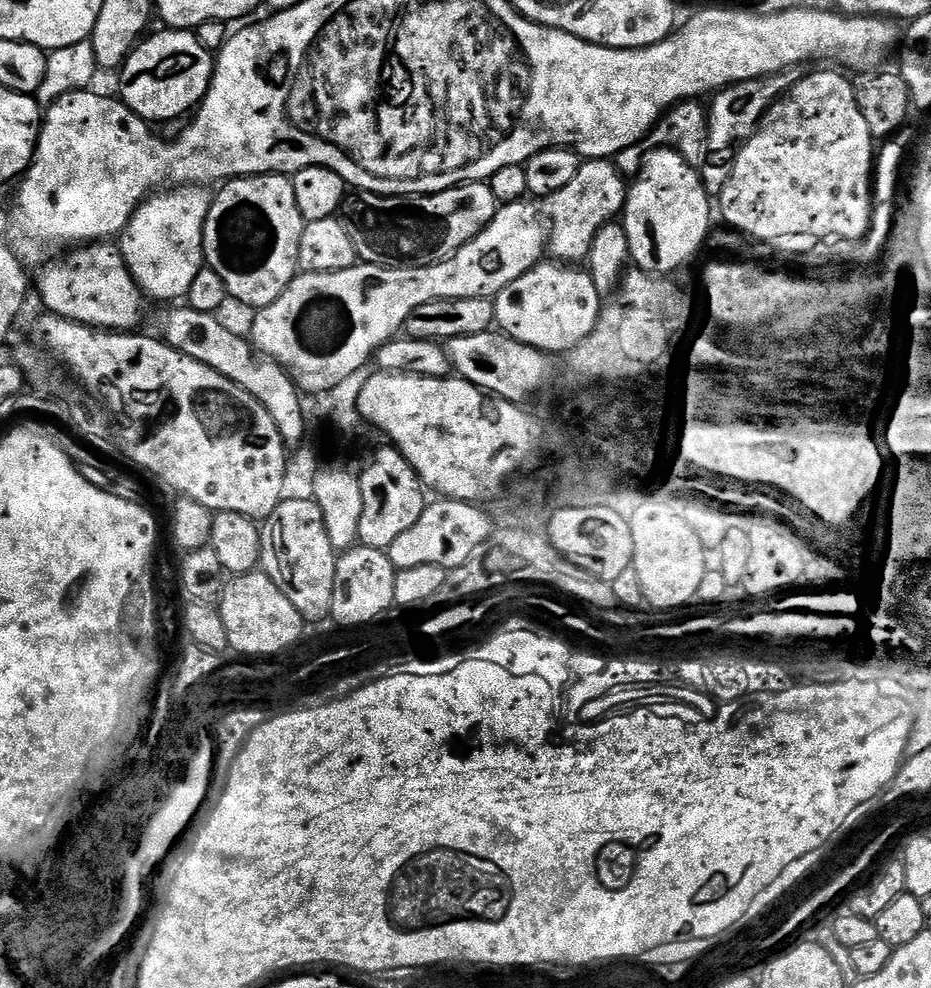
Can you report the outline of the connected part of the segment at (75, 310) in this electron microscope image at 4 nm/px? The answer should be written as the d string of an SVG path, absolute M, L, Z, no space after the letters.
M93 242L90 244L85 244L83 246L77 247L75 251L71 254L73 256L68 256L65 260L52 260L48 265L45 266L44 269L40 272L40 277L35 277L34 280L34 288L40 291L40 300L45 304L47 311L51 313L53 316L61 316L62 318L66 318L67 320L72 320L75 324L85 324L86 326L90 326L91 328L102 328L109 332L136 332L139 329L139 324L144 320L144 303L146 303L146 297L144 292L138 285L134 282L134 278L130 274L130 270L126 266L126 262L122 258L122 254L120 253L119 247L115 243L112 242Z

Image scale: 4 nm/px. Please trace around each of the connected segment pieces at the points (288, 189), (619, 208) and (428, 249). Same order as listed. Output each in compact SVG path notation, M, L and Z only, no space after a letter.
M284 174L242 176L227 181L220 190L204 223L205 265L226 282L233 301L251 310L270 306L290 286L300 267L298 246L306 221L298 210L292 181Z
M611 159L584 160L578 174L543 201L546 217L546 248L551 259L569 266L587 261L594 238L602 226L613 223L623 213L629 185Z
M488 182L455 184L453 188L433 190L428 196L377 196L375 192L361 191L352 195L342 205L346 234L350 234L350 242L354 242L354 250L363 263L383 268L425 268L448 260L494 219L498 207Z

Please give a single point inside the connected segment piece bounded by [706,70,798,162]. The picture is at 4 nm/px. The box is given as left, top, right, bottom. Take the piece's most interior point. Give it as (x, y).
(736, 111)

